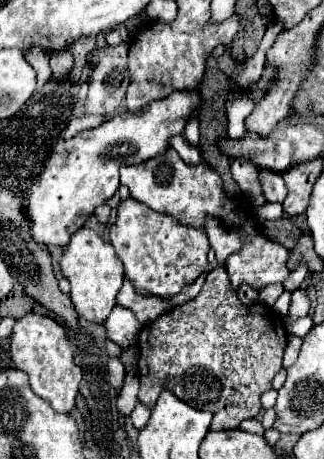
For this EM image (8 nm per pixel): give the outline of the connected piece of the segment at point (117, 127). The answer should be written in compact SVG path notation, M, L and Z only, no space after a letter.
M174 91L172 95L148 103L142 111L118 113L96 129L80 131L72 139L58 139L38 181L26 191L26 217L36 243L66 247L70 235L78 231L98 205L108 201L118 189L118 171L124 165L138 165L168 149L172 135L182 135L186 121L200 105L200 93Z

